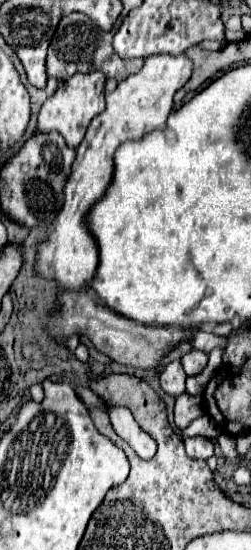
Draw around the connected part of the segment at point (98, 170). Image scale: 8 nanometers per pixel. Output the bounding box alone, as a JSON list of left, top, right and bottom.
[36,53,192,289]

